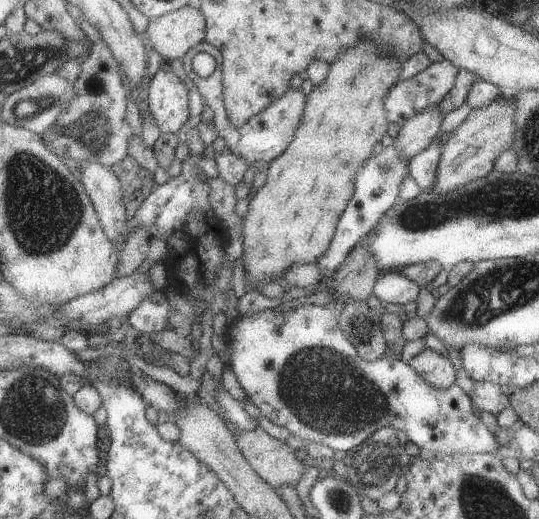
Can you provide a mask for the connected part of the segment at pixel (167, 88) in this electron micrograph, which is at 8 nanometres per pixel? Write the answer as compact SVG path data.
M160 69L156 73L149 103L162 132L179 132L191 119L189 89L174 71Z

